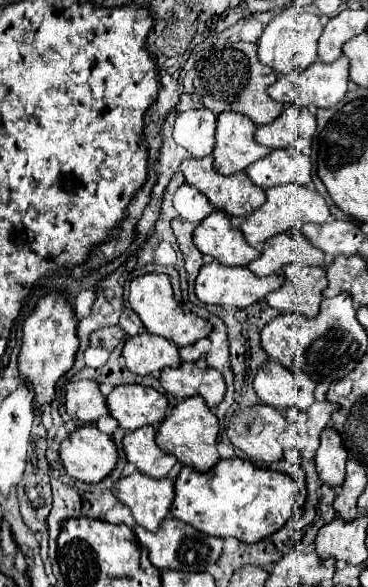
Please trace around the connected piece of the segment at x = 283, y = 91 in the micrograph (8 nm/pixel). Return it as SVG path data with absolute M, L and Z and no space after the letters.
M340 56L338 60L324 64L324 62L314 62L306 70L300 72L290 72L280 76L270 88L268 96L276 98L282 104L294 104L294 106L316 106L316 108L332 108L336 106L348 90L348 58Z

